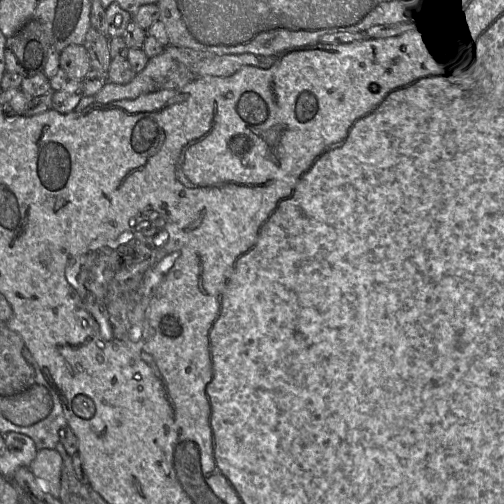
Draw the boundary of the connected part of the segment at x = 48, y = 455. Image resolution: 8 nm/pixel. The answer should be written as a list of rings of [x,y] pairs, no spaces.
[[[41,449],[29,465],[42,488],[58,499],[61,490],[63,458],[56,449]]]

